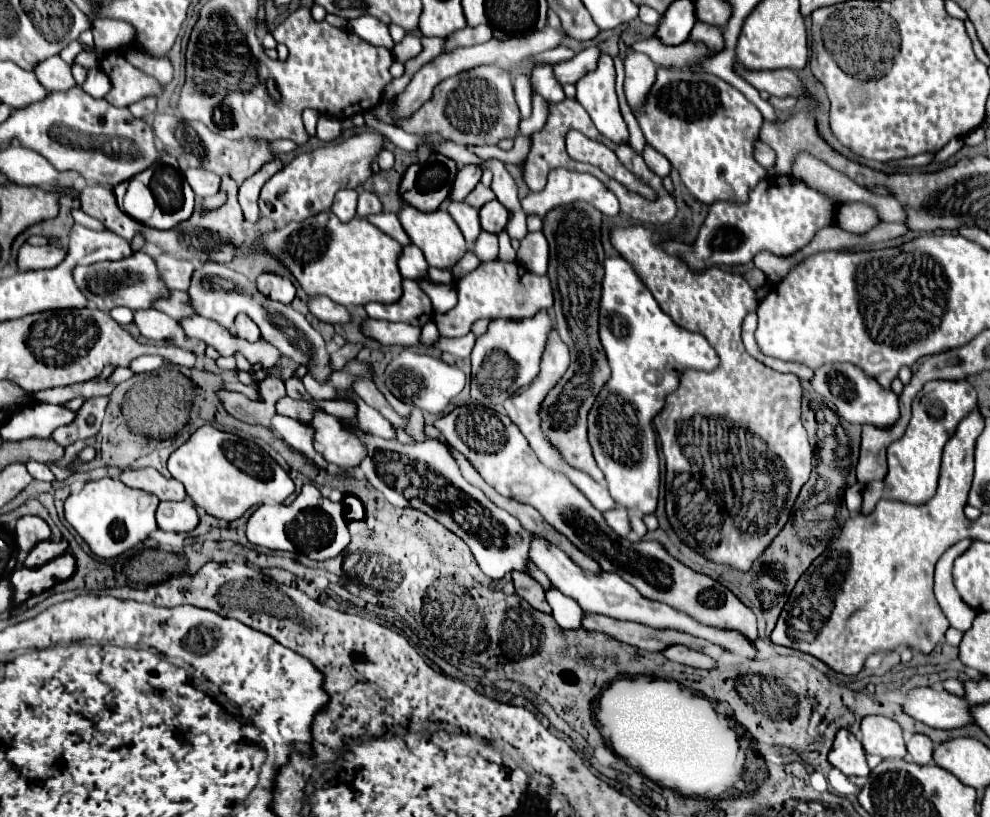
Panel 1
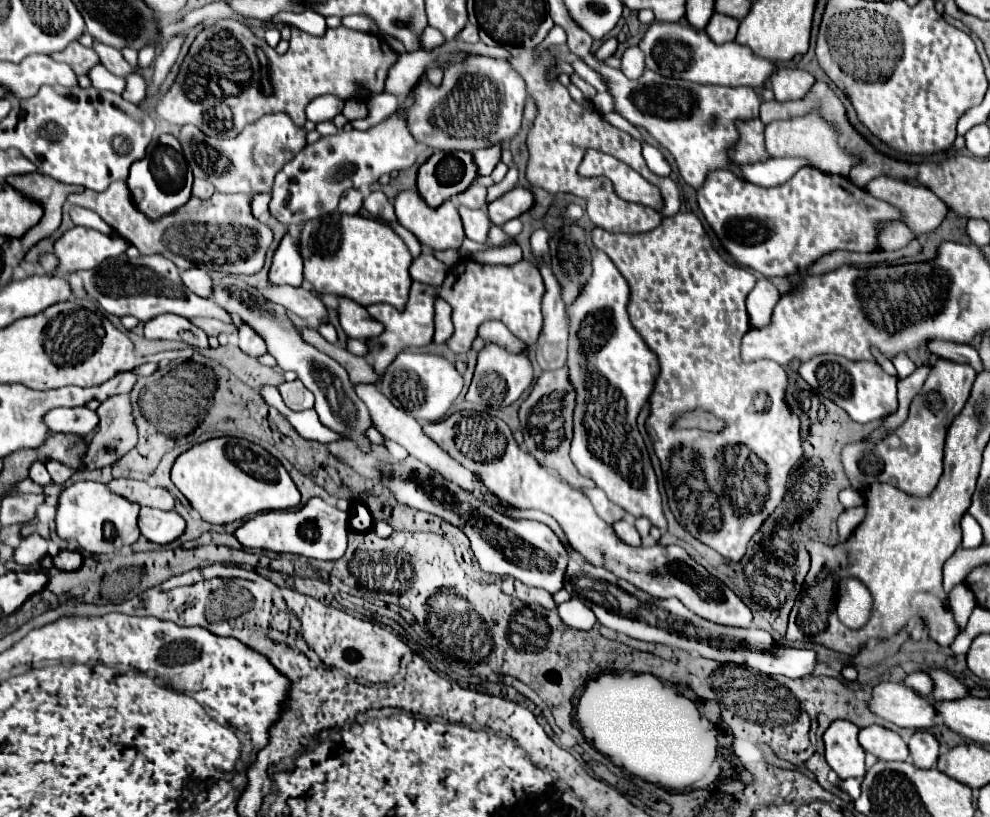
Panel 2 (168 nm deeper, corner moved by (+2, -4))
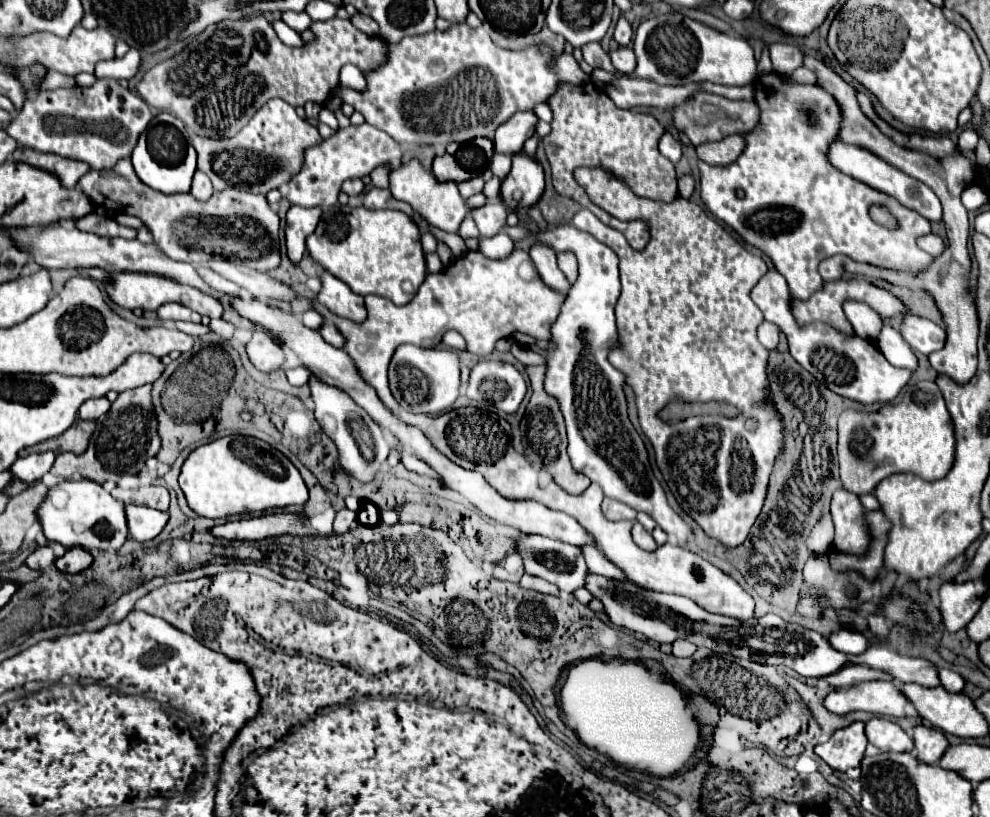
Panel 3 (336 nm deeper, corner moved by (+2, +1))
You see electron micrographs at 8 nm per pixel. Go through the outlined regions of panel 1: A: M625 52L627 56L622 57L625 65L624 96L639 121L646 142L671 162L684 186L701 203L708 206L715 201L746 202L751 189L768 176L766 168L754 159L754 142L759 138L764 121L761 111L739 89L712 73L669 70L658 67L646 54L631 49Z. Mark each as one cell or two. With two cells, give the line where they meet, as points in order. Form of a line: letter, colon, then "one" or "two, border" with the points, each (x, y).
A: two, border (658, 67), (655, 71), (655, 78), (645, 95), (642, 105), (632, 108)

